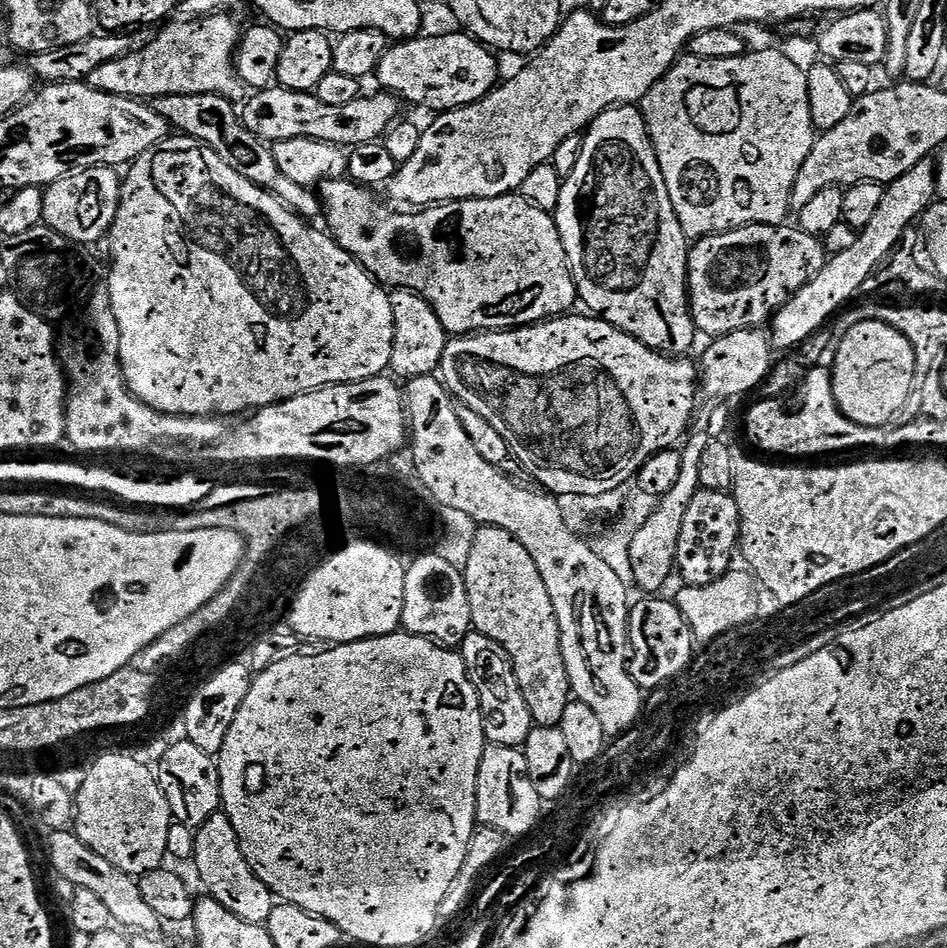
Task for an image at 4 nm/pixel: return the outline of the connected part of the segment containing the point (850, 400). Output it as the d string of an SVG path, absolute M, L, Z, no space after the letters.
M880 318L856 320L852 324L830 371L833 394L841 412L860 428L891 425L891 420L907 406L912 383L918 380L916 355L907 335Z

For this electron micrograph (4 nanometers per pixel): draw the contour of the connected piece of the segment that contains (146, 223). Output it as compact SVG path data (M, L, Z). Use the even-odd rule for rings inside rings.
M176 134L164 140L132 161L127 172L120 189L120 209L110 233L112 256L116 261L112 264L112 277L108 280L108 294L112 298L111 319L120 333L120 367L124 370L124 380L143 404L165 412L167 416L221 418L232 416L235 412L251 413L335 384L357 384L383 376L391 369L396 322L389 289L373 280L327 231L324 233L311 228L308 225L311 223L293 212L279 196L260 184L250 182L250 178L241 174L235 163L229 162L209 144L190 136Z

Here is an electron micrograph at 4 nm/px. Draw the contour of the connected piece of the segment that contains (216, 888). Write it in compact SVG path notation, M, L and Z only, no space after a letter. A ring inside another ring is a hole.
M228 815L213 816L201 828L195 829L195 834L194 872L198 880L200 876L201 882L204 883L204 888L208 891L205 893L216 899L226 910L230 910L230 914L238 914L238 918L251 924L267 925L270 914L276 909L277 897L272 895L266 882L262 882L262 878L254 874L240 845L238 830L234 830Z

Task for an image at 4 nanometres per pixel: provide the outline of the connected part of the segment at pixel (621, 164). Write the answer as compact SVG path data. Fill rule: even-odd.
M621 104L606 111L597 117L592 124L588 125L582 136L582 154L578 156L578 166L566 177L563 177L564 185L562 194L555 210L556 225L560 231L560 237L564 239L564 248L569 257L576 258L579 254L584 259L584 268L588 276L608 296L592 296L588 304L593 313L608 324L621 328L626 334L630 334L635 340L641 340L648 348L665 354L688 354L692 343L698 339L696 323L692 321L690 297L688 295L688 254L690 251L690 238L684 233L682 222L674 210L674 202L670 202L670 190L666 186L666 178L662 174L662 166L656 157L656 148L648 133L648 123L644 121L644 113L639 107L631 104Z

